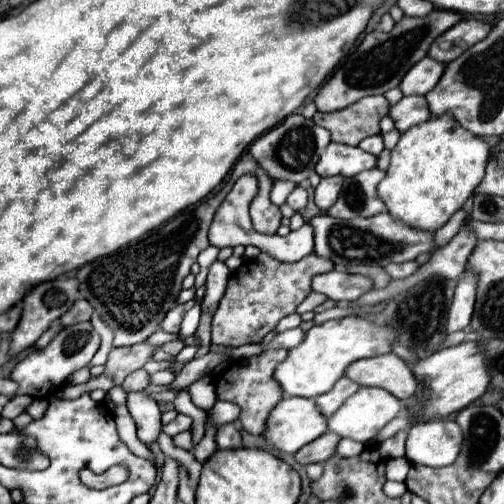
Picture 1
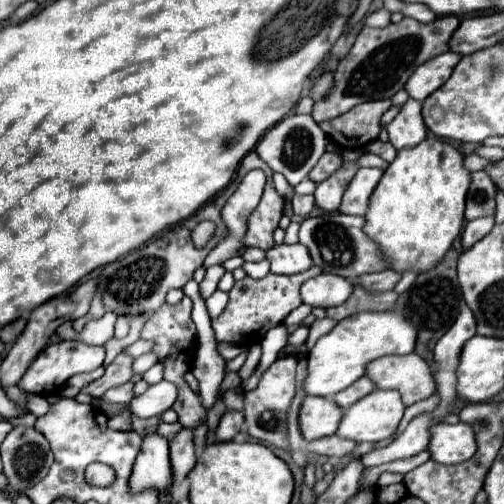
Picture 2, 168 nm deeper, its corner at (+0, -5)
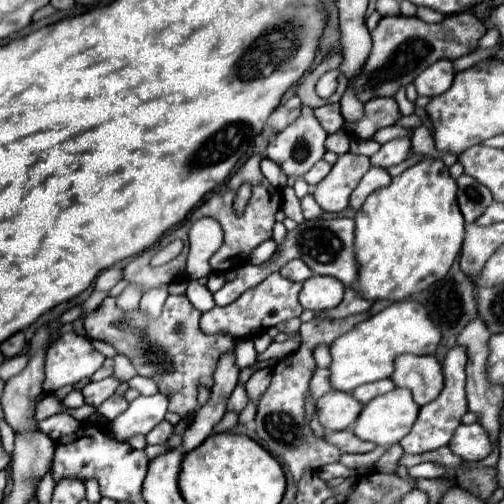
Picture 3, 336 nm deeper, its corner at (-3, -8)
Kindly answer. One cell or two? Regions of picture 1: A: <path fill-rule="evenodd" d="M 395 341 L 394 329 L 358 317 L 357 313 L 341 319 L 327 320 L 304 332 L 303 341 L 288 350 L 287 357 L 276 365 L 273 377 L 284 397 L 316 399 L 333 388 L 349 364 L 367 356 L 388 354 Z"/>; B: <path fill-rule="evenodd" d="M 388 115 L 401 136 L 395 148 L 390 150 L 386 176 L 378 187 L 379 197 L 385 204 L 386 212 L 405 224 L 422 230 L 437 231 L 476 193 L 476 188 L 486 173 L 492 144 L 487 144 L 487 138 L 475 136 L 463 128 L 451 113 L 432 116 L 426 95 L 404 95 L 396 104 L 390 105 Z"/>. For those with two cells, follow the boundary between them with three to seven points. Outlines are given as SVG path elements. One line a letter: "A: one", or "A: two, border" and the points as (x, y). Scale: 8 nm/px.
A: one
B: two, border (431, 117), (416, 123), (401, 133)

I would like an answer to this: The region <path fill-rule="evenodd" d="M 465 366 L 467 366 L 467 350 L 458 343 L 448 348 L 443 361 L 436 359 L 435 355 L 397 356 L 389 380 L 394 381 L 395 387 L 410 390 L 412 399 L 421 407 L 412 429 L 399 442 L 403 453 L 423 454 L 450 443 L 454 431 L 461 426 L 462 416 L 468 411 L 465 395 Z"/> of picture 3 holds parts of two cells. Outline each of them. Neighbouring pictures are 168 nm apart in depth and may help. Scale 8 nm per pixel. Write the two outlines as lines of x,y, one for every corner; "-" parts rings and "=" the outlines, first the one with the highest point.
453,344
448,348
443,361
441,361
442,375
444,378
443,390
440,395
429,404
421,406
416,422
410,432
399,442
403,453
423,454
431,450
437,450
447,446
458,426
461,426
461,418
467,413
467,401
465,395
465,366
467,366
467,350
463,345
=
402,354
394,361
394,371
389,380
394,381
395,387
407,388
412,394
412,399
418,406
432,402
443,390
444,378
442,375
441,361
435,355

